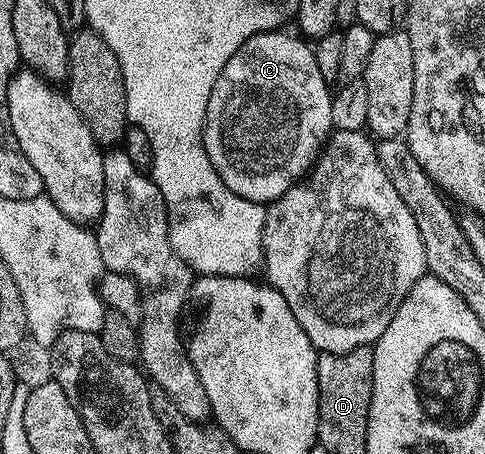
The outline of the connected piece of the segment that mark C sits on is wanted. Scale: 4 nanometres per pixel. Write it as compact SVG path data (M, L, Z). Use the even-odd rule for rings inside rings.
M272 31L253 35L221 67L209 107L205 111L203 142L209 163L221 175L221 183L241 199L266 206L277 200L289 187L303 180L319 158L327 138L331 136L331 94L329 82L317 71L315 50L294 32Z

